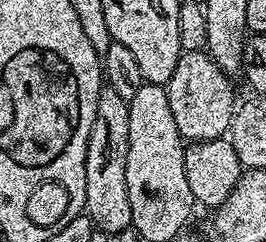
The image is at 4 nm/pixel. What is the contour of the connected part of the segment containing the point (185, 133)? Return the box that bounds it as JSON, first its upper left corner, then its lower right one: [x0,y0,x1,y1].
[167,50,239,142]

